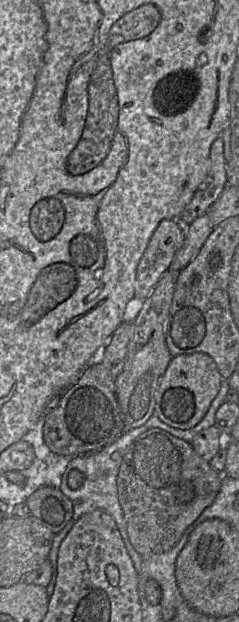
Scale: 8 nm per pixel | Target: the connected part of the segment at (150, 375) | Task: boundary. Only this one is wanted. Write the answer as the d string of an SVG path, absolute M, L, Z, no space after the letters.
M173 270L163 274L152 292L143 300L142 307L133 322L125 365L116 378L116 397L122 412L125 432L142 426L154 414L159 381L172 359L165 341L165 326L178 274L178 271Z

